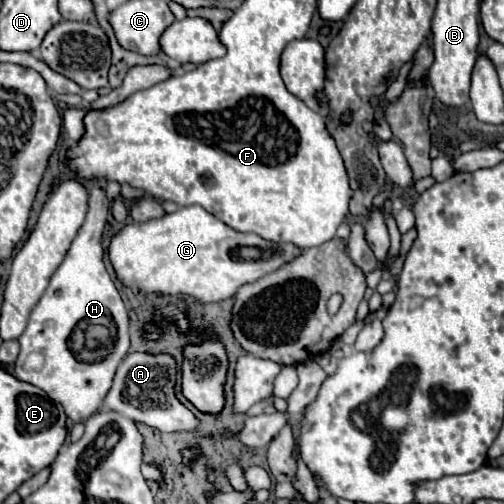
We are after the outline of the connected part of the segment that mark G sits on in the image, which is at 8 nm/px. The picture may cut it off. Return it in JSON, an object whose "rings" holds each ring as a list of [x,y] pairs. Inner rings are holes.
{"rings":[[[197,205],[179,207],[145,223],[127,223],[111,237],[107,249],[107,257],[123,285],[145,295],[187,297],[199,305],[233,297],[241,285],[275,271],[291,261],[295,253],[293,245],[275,245],[253,233],[237,233]],[[241,247],[255,247],[259,257],[237,253]]]}

